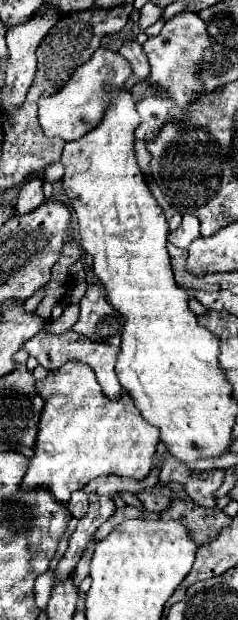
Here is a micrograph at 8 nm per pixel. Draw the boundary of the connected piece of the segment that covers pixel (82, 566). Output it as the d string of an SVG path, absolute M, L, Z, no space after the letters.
M90 541L90 545L86 547L82 559L78 561L76 571L74 571L74 575L72 575L72 579L74 579L74 587L78 587L78 585L82 583L82 579L88 577L88 571L90 571L90 557L92 557L92 553L94 553L94 547L96 547L96 543Z

